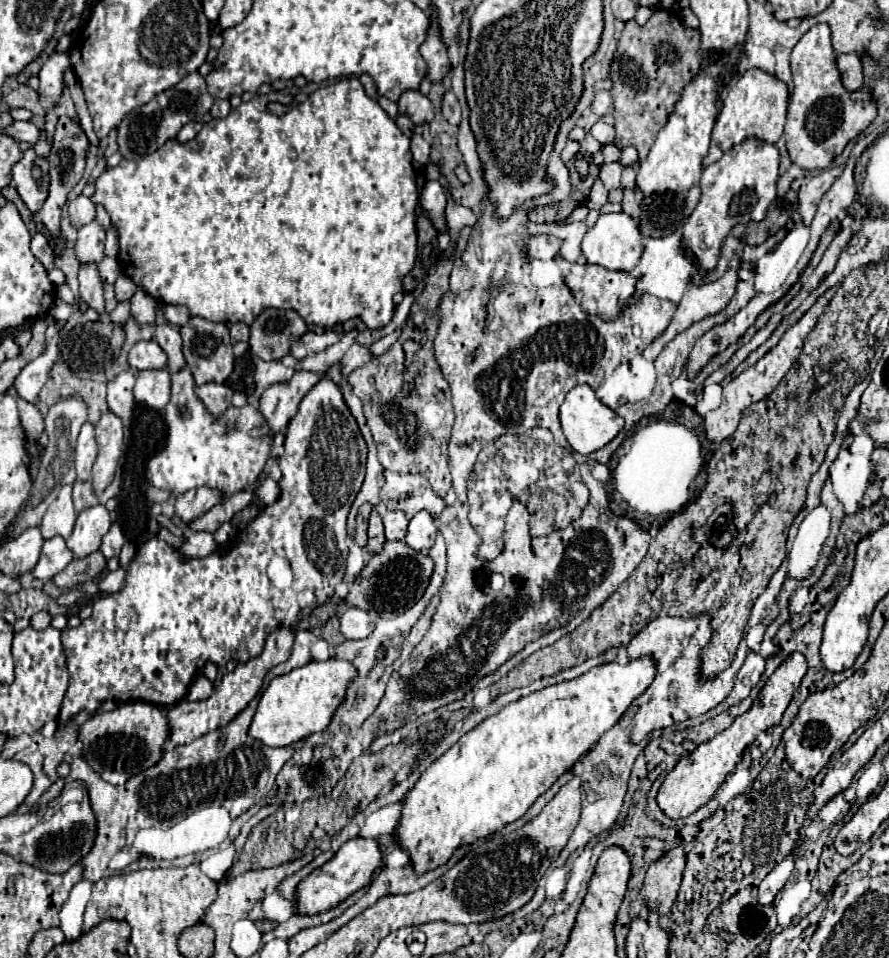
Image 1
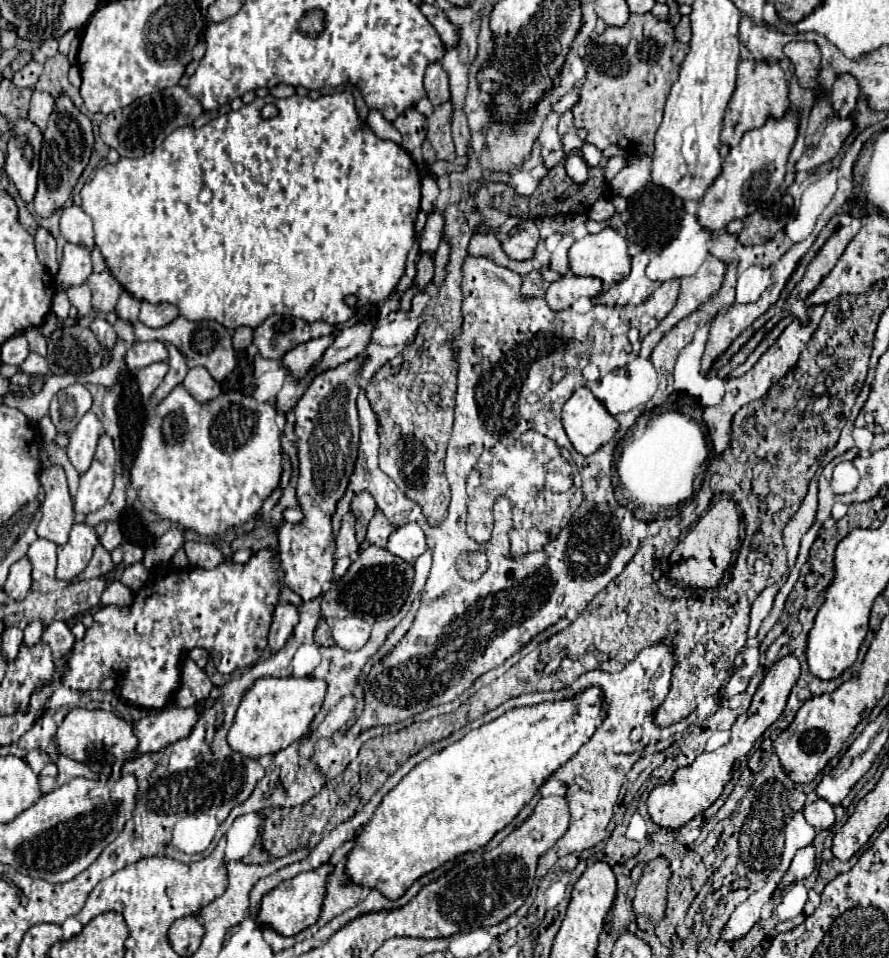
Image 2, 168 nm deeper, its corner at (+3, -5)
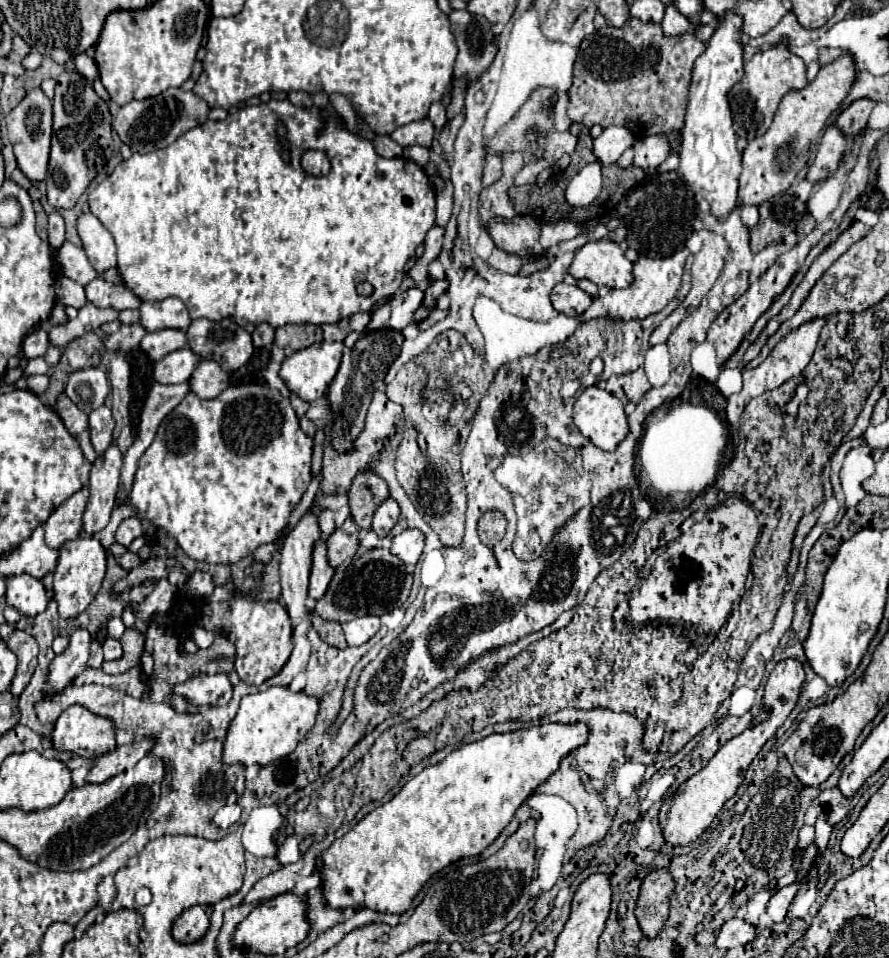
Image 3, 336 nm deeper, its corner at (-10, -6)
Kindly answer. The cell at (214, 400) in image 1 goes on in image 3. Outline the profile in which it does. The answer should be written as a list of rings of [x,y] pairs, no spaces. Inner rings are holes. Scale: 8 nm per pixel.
[[[202,359],[188,383],[198,397],[216,399],[228,387],[228,375],[218,367],[218,363]]]

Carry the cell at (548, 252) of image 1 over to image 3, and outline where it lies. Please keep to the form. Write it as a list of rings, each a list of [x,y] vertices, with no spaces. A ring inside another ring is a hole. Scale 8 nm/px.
[[[518,215],[512,221],[490,219],[488,233],[498,249],[506,253],[528,253],[540,239],[542,223],[530,215]]]

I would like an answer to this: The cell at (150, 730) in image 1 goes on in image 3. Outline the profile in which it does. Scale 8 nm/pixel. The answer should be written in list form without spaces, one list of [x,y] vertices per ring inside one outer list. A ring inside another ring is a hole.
[[[74,705],[62,711],[54,723],[52,745],[56,751],[98,759],[116,749],[116,727],[112,719],[90,715],[86,707]]]

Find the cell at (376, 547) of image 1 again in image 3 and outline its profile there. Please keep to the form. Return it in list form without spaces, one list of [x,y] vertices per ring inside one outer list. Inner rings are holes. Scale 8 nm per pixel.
[[[364,471],[354,477],[348,497],[350,497],[350,511],[356,525],[368,531],[372,527],[374,511],[388,499],[388,487],[372,471]]]

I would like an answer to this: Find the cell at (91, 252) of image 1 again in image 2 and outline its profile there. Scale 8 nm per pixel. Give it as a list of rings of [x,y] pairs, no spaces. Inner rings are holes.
[[[67,242],[65,248],[63,248],[59,270],[55,274],[57,288],[69,290],[71,286],[79,286],[89,278],[91,272],[93,272],[91,252],[81,248],[81,246],[73,246],[73,244]]]

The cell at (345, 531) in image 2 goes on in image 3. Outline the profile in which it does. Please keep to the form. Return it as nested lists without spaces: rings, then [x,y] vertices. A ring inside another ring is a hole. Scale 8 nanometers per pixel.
[[[352,517],[344,521],[342,527],[338,527],[326,541],[328,545],[328,561],[332,567],[342,565],[344,561],[352,559],[360,547],[358,539],[358,525],[354,523]]]

